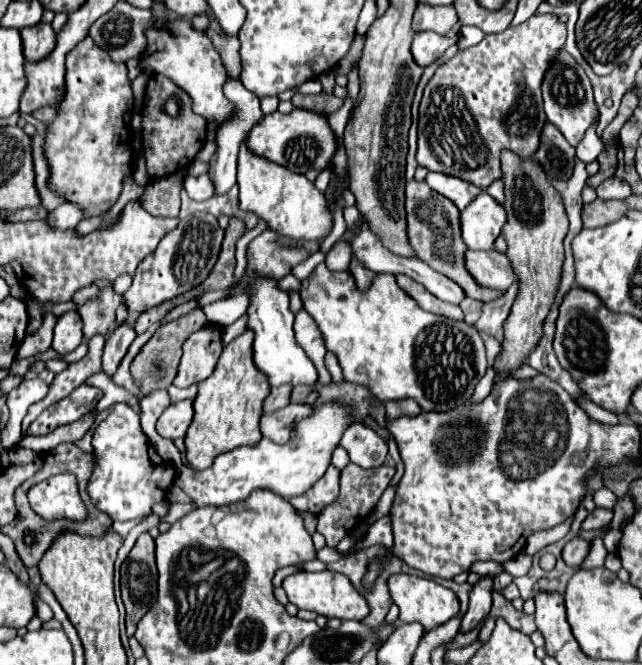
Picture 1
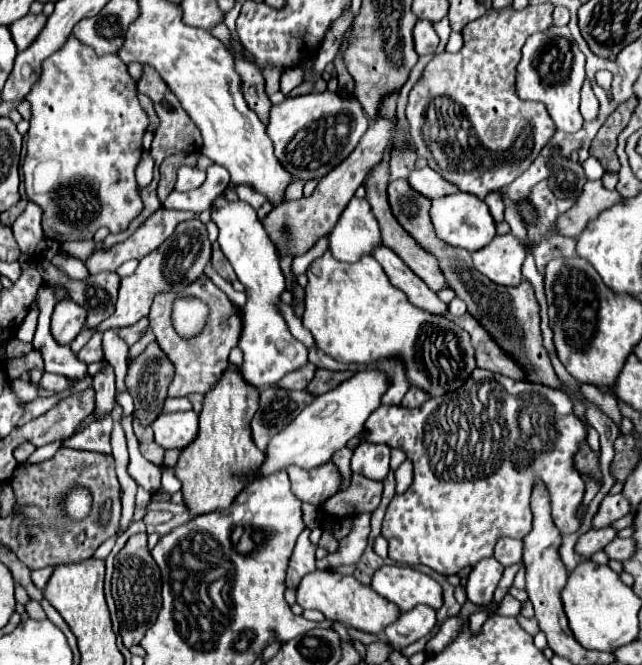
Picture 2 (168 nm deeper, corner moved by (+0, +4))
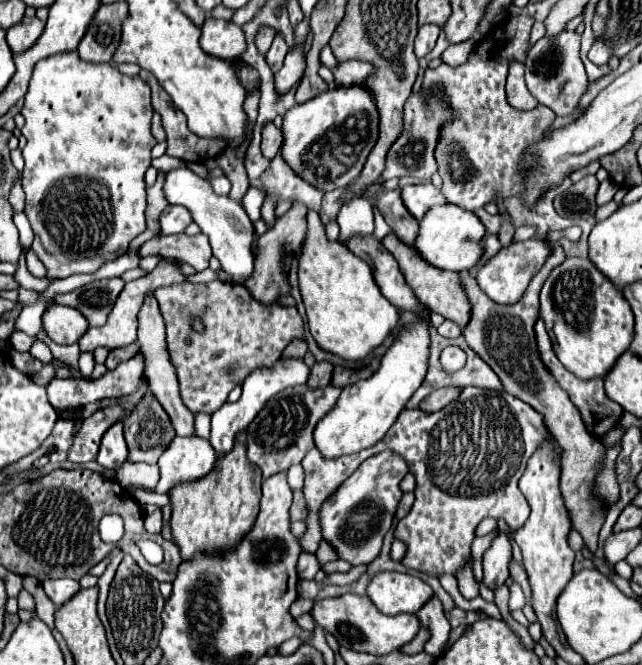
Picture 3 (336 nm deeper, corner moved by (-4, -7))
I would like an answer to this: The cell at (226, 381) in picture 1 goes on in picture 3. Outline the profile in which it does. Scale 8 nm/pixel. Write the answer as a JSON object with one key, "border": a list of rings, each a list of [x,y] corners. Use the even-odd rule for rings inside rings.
{"border":[[[243,430],[235,436],[235,448],[221,454],[207,476],[171,488],[171,530],[179,544],[181,558],[189,560],[199,550],[233,548],[255,522],[261,500],[261,482],[261,468],[247,460],[247,434]]]}

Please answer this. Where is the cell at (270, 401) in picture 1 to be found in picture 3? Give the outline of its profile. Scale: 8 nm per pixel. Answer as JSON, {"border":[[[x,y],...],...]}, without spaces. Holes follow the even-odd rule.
{"border":[[[317,362],[309,372],[307,386],[313,388],[313,390],[315,388],[325,388],[331,382],[331,372],[333,372],[333,366],[329,362]]]}

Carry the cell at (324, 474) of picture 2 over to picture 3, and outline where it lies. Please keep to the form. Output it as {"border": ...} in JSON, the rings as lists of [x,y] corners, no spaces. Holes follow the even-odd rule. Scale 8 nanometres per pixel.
{"border":[[[297,464],[297,466],[291,466],[287,470],[287,480],[289,480],[289,486],[293,490],[303,490],[303,468]]]}

